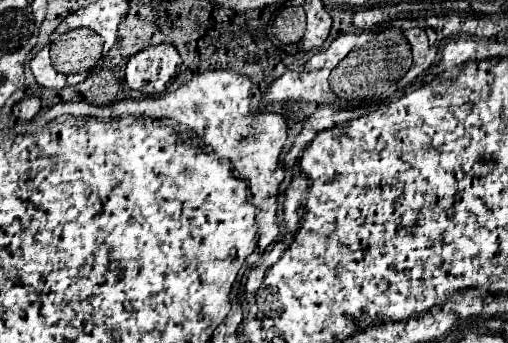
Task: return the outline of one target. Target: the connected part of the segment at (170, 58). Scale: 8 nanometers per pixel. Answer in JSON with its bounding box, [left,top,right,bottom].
[125,44,181,94]

